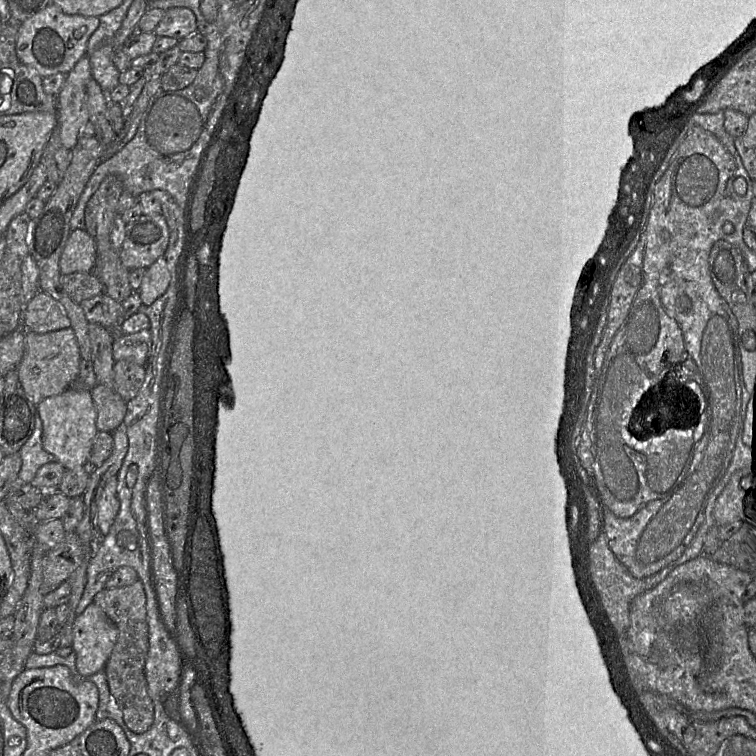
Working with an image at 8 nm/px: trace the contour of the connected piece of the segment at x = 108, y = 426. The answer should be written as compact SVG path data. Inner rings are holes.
M95 385L91 394L97 412L97 430L112 433L122 426L127 402L109 386Z

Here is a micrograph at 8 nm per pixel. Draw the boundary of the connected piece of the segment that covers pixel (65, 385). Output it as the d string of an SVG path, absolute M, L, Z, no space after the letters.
M72 328L45 334L26 332L25 352L17 371L27 398L38 405L49 397L63 393L79 378L81 360L78 342Z

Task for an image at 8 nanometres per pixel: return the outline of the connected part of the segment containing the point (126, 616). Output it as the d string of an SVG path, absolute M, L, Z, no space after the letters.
M141 581L114 588L103 588L95 596L93 603L101 608L118 630L114 648L104 668L110 693L115 698L126 726L134 733L146 732L154 721L154 708L147 692L145 662L148 652L148 623L146 595Z

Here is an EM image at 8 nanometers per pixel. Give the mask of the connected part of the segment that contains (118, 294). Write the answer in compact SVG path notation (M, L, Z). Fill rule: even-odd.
M109 249L108 252L96 251L96 261L92 271L102 283L106 295L122 304L133 292L129 283L130 271L121 260L119 251Z

